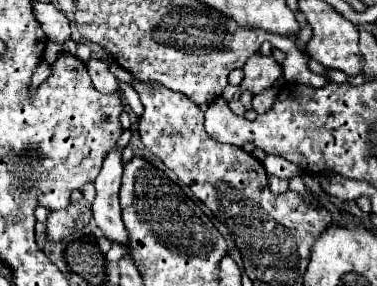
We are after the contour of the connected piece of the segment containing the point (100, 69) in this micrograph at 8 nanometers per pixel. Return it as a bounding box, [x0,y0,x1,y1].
[85,58,117,92]

